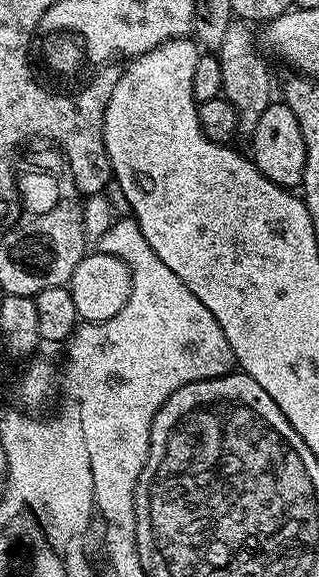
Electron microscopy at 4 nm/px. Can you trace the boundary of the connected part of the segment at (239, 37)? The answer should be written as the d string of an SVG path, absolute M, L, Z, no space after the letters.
M234 19L225 32L223 45L216 51L222 76L222 96L232 103L238 116L238 133L242 135L252 135L256 131L260 115L264 115L264 111L272 103L270 69L262 58L263 50L256 40L256 33L250 29L253 28L247 22Z

